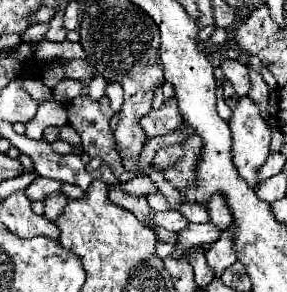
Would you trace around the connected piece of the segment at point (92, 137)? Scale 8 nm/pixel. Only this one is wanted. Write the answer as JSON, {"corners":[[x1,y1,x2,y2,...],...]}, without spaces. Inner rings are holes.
{"corners":[[77,96,69,100,65,110,69,126,81,136,83,150,89,156,99,156,107,166,111,166,115,178,119,178,123,174,123,162,109,128,109,120,115,114,109,106,109,98,103,96,99,100,91,100,89,96]]}

